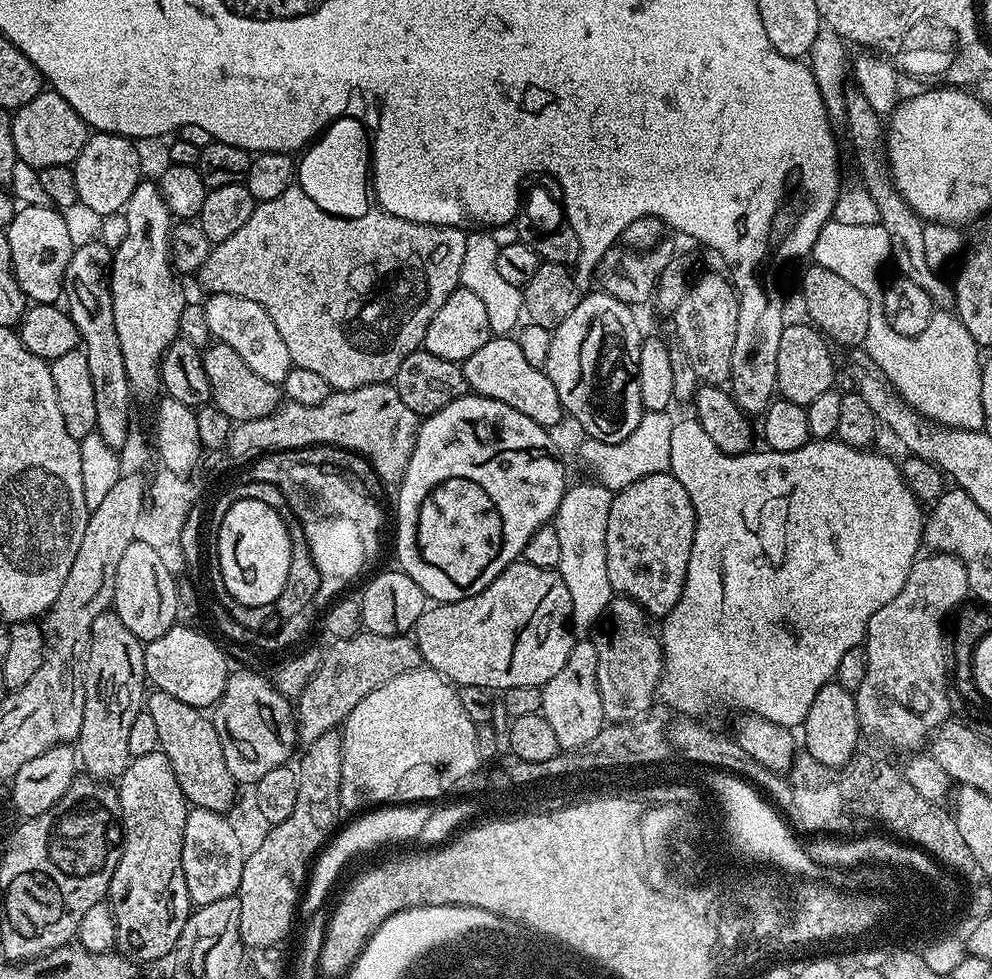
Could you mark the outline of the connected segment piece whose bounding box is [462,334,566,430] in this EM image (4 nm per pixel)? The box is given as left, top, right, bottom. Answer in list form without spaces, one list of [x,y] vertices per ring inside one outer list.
[[[496,334],[486,342],[486,346],[470,354],[462,362],[464,377],[469,389],[477,396],[494,398],[498,402],[506,402],[506,406],[514,406],[518,414],[526,414],[526,418],[534,418],[543,428],[555,429],[560,419],[565,419],[564,407],[560,404],[558,390],[554,390],[554,382],[550,382],[548,373],[543,367],[528,361],[520,344],[508,334]]]

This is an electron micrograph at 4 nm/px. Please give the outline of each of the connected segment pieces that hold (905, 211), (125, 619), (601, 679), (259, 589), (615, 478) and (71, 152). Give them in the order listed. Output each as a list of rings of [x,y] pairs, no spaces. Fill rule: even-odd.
[[[850,82],[845,86],[844,95],[846,97],[844,129],[848,132],[862,182],[876,208],[874,210],[878,221],[890,238],[890,255],[893,265],[896,264],[899,270],[897,273],[903,279],[922,287],[935,311],[952,312],[956,306],[956,296],[953,294],[951,283],[947,279],[940,278],[941,275],[930,266],[926,259],[925,223],[896,190],[895,181],[887,166],[886,130],[881,115],[873,110],[869,99],[860,92],[855,83]]]
[[[138,539],[130,542],[130,546],[126,546],[121,560],[118,561],[112,595],[112,608],[123,625],[143,642],[162,638],[162,634],[177,627],[177,606],[176,580],[172,577],[172,572],[166,570],[161,555]]]
[[[613,595],[612,600],[597,618],[595,628],[590,633],[594,650],[598,654],[598,694],[602,694],[602,710],[605,721],[611,723],[628,723],[646,714],[653,701],[657,699],[656,687],[659,689],[664,675],[664,650],[659,635],[650,625],[650,617],[643,608],[625,596]]]
[[[242,500],[230,506],[217,530],[217,558],[221,576],[229,594],[246,606],[275,605],[282,586],[286,586],[286,573],[290,570],[290,534],[286,534],[284,519],[270,506],[257,500]]]
[[[645,412],[630,437],[620,443],[604,443],[598,439],[582,440],[578,452],[581,460],[596,474],[595,479],[613,492],[625,489],[638,478],[650,473],[668,471],[670,462],[670,437],[675,424],[672,414],[667,412]]]
[[[41,90],[33,100],[26,102],[26,106],[15,109],[12,125],[16,159],[38,169],[63,164],[75,165],[90,135],[88,125],[74,110],[74,106],[70,106],[66,98],[51,90]]]

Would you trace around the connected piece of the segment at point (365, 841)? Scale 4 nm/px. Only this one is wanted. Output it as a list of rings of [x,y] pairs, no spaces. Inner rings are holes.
[[[413,802],[405,805],[381,805],[363,811],[360,815],[353,817],[351,819],[353,821],[348,824],[346,822],[321,848],[309,869],[309,876],[305,881],[305,889],[301,893],[298,905],[299,917],[310,918],[321,910],[330,890],[352,858],[380,846],[386,846],[389,842],[412,842],[421,835],[428,840],[426,842],[443,843],[463,827],[462,822],[472,819],[478,812],[478,806],[474,802],[443,804]]]

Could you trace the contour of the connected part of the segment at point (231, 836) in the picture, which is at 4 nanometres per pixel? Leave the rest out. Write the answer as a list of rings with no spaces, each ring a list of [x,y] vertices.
[[[192,808],[186,818],[186,830],[182,838],[182,870],[186,874],[186,890],[193,905],[216,902],[237,895],[240,891],[246,847],[228,819],[227,815],[201,808]]]

